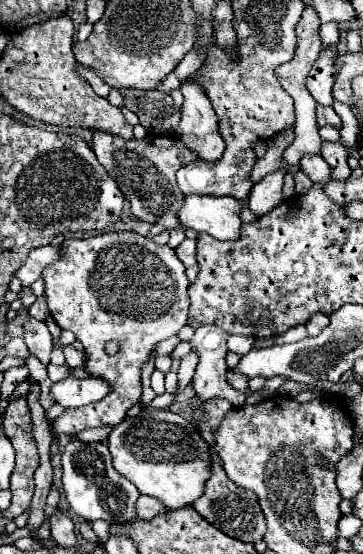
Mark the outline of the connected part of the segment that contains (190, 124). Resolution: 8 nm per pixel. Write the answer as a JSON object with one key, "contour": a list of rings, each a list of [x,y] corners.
{"contour":[[[192,75],[180,85],[180,91],[184,95],[184,105],[176,135],[182,137],[190,149],[198,151],[204,161],[218,161],[226,145],[218,131],[218,117],[204,91],[204,83]]]}

